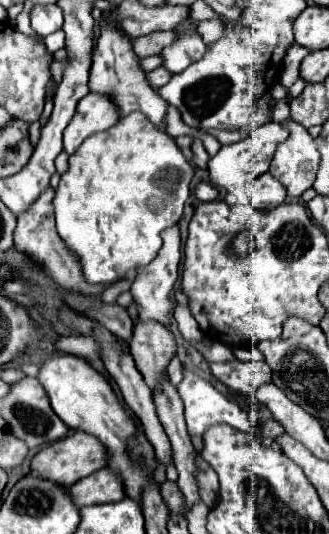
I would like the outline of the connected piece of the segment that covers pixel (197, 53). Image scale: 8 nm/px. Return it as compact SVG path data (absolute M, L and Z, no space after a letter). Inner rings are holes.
M182 20L182 24L178 24L174 28L176 32L176 40L166 46L160 56L164 58L162 66L170 72L170 74L178 74L182 70L186 70L194 60L200 60L206 52L206 44L202 40L202 36L198 32L194 32L190 28L192 20Z

